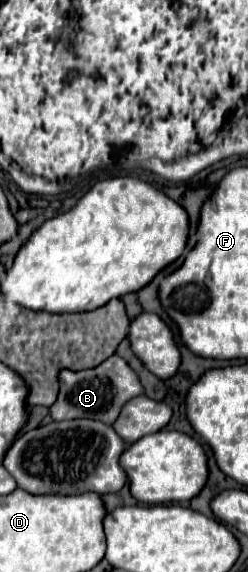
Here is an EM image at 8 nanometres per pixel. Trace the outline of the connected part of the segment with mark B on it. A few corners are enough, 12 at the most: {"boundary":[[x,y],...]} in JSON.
{"boundary":[[119,355],[61,371],[55,421],[113,425],[143,385]]}

